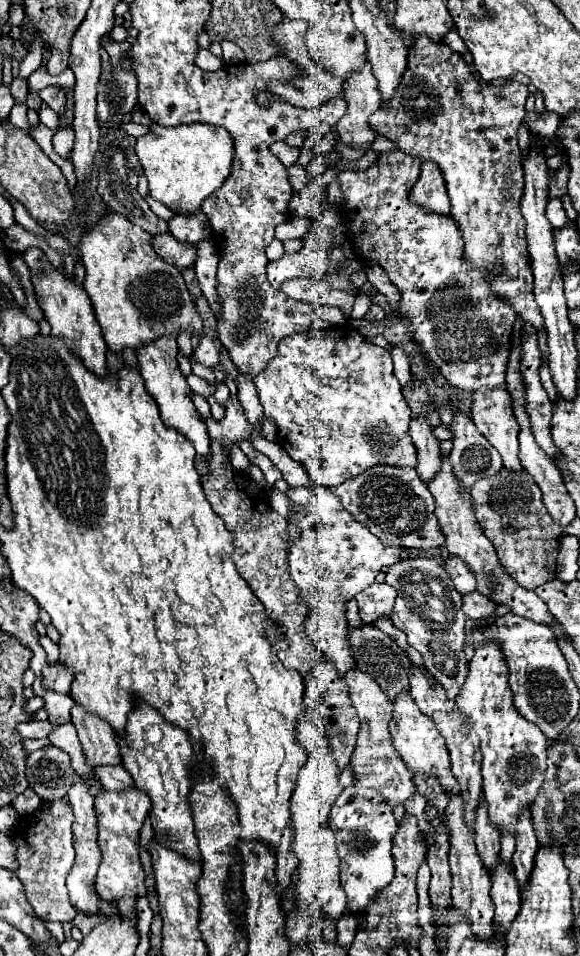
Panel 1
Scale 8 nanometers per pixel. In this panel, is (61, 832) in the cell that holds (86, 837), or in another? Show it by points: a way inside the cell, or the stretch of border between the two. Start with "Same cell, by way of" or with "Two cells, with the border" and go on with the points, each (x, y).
Two cells, with the border (70, 803), (74, 815), (72, 828), (75, 836), (76, 861), (71, 871), (69, 871), (66, 884), (71, 903), (77, 911)

